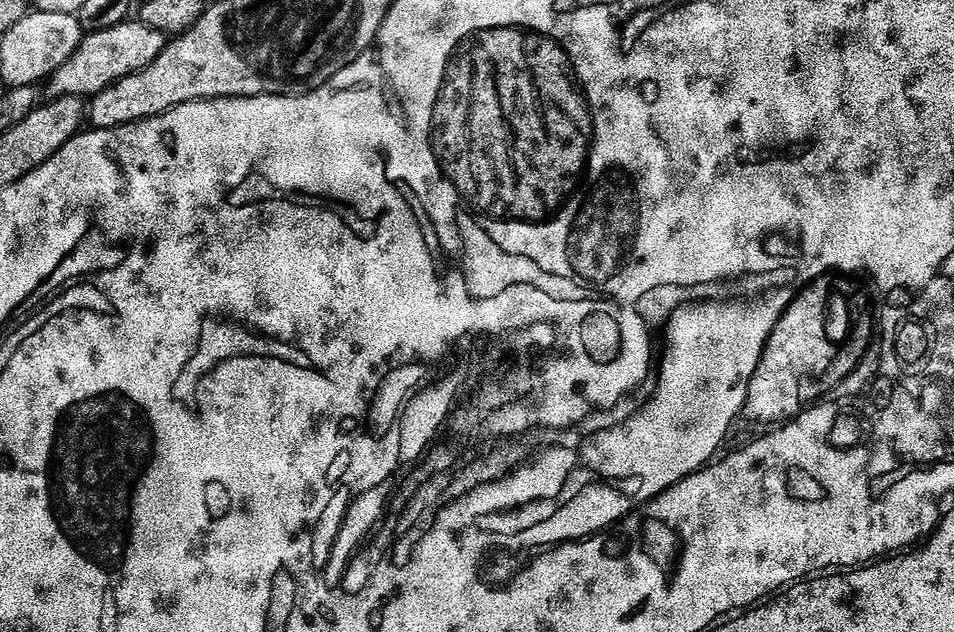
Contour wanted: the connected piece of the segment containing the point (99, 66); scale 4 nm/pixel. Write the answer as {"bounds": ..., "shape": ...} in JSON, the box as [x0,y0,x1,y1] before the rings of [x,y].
{"bounds":[46,22,166,101],"shape":[[[125,22],[110,30],[87,33],[81,39],[78,50],[61,66],[47,81],[46,92],[53,101],[68,97],[91,98],[106,90],[112,84],[117,84],[135,72],[141,72],[160,56],[164,49],[166,36],[144,23]]]}

